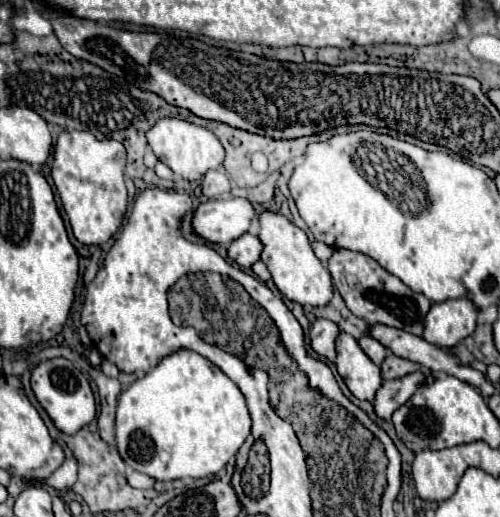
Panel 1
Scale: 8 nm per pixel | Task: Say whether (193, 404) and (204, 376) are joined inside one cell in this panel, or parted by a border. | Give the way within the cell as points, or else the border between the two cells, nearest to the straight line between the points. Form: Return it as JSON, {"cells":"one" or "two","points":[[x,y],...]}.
{"cells":"one","points":[[190,391]]}

